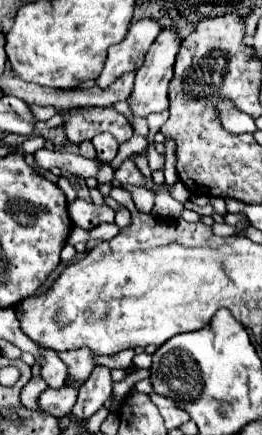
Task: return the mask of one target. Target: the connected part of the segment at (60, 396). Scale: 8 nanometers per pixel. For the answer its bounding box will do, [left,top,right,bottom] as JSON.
[37,386,77,418]

